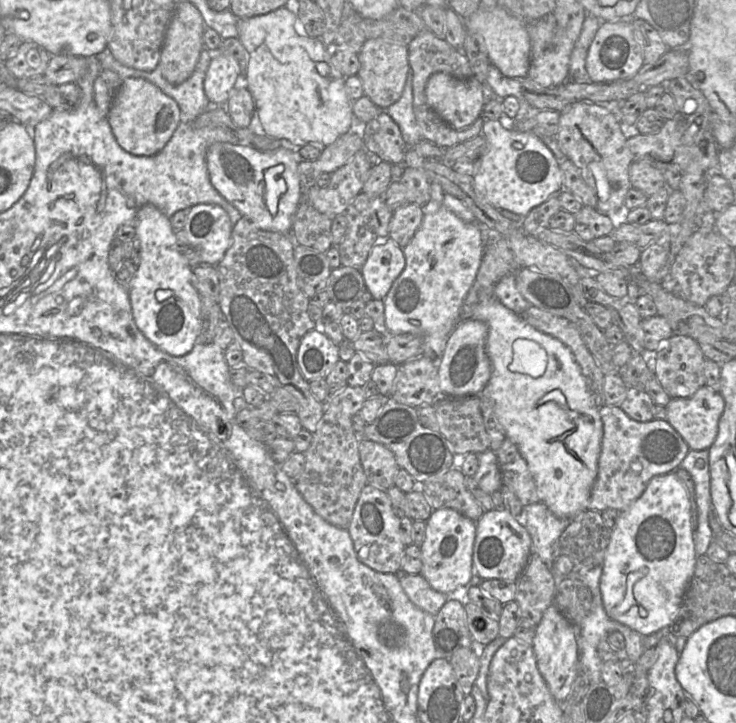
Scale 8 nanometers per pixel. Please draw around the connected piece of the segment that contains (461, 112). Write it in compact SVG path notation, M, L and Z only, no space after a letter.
M438 72L429 78L425 93L429 107L456 130L470 126L481 117L484 84L474 77L458 79Z

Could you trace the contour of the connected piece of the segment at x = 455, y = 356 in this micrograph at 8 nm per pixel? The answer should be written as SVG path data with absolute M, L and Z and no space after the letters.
M469 319L459 323L451 333L438 367L442 395L478 394L483 391L491 376L491 363L487 353L487 325Z

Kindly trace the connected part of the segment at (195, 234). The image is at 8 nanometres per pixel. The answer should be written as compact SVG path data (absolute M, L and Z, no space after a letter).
M212 203L190 208L184 231L191 246L198 249L202 262L216 266L231 244L233 225L227 212Z

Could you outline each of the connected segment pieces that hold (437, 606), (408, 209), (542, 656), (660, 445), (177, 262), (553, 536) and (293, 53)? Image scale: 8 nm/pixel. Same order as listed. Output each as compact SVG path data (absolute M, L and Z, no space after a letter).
M400 573L398 578L408 599L421 610L434 616L449 600L449 595L432 588L420 574Z
M407 203L395 211L389 225L389 237L402 249L412 240L427 213L427 205Z
M552 604L543 613L536 625L532 642L537 667L545 680L553 698L562 703L571 693L578 664L578 646L575 638L575 626Z
M603 405L599 411L603 436L597 476L587 509L598 512L615 509L621 512L642 495L654 476L675 471L690 448L666 420L654 418L648 422L638 422L616 406Z
M143 205L136 214L134 226L141 245L141 262L127 291L132 317L152 345L170 356L183 356L196 344L201 325L201 296L193 271L177 250L169 218L156 206Z
M541 502L524 506L520 519L531 537L532 554L538 555L552 570L551 547L558 542L571 519L557 517Z
M284 6L263 15L238 18L238 39L248 54L245 74L247 89L252 95L255 110L266 135L276 139L287 139L297 147L310 142L328 146L354 127L353 101L345 90L345 76L331 61L332 49L320 39L306 36L298 27L296 14Z

